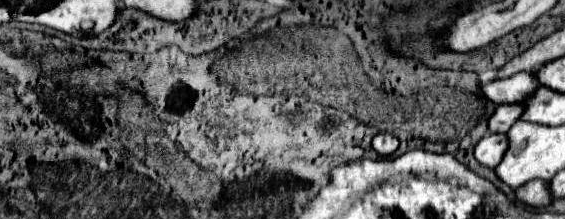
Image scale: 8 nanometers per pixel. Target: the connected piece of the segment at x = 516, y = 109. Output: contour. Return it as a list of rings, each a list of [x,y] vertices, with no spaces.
[[[516,102],[516,104],[500,104],[496,108],[496,112],[490,116],[488,120],[488,128],[490,132],[508,132],[516,120],[520,120],[524,112],[524,104]]]

